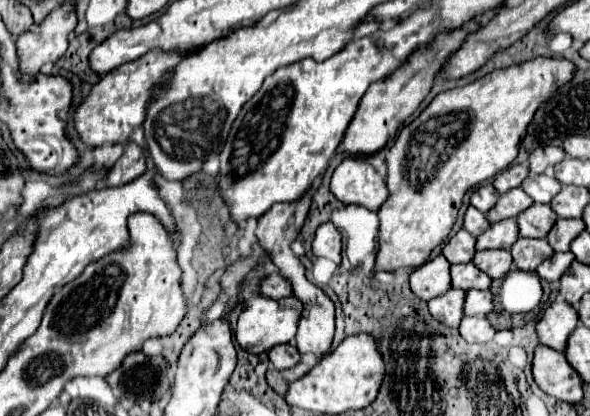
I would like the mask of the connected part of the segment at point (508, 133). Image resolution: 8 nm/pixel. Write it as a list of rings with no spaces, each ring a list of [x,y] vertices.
[[[536,57],[522,65],[492,71],[466,87],[436,95],[432,103],[398,133],[394,145],[386,153],[390,193],[386,203],[378,211],[380,247],[376,257],[376,269],[396,271],[402,265],[418,267],[426,263],[432,249],[448,237],[464,193],[474,185],[482,183],[484,179],[492,179],[498,171],[504,171],[516,159],[520,143],[526,135],[526,127],[534,117],[538,105],[542,105],[542,101],[546,101],[550,93],[558,89],[558,85],[570,81],[572,73],[574,65],[570,65],[570,61],[566,59]]]

